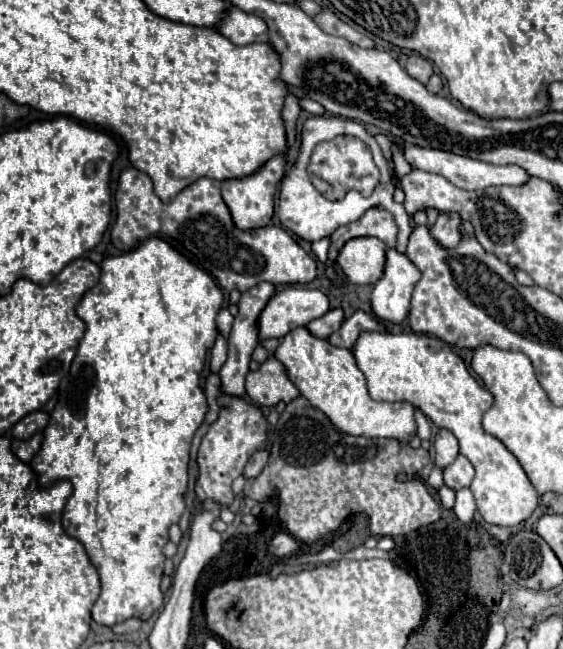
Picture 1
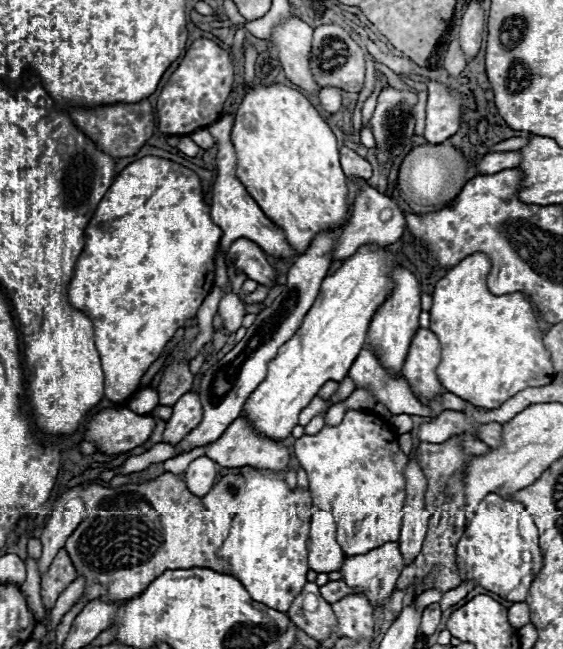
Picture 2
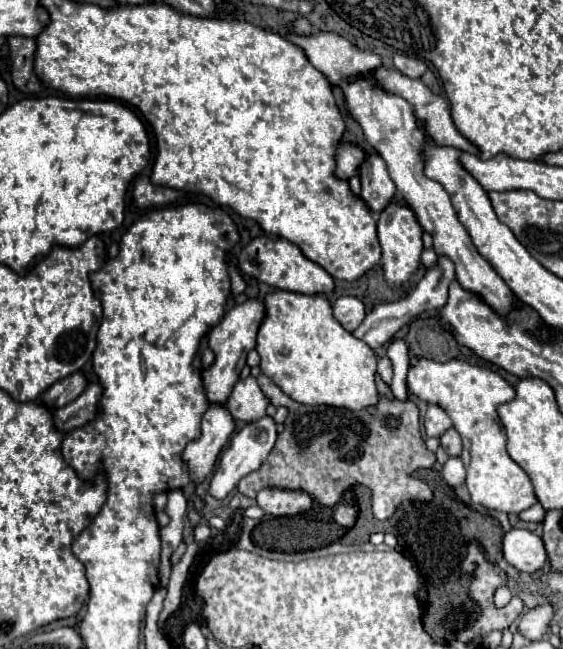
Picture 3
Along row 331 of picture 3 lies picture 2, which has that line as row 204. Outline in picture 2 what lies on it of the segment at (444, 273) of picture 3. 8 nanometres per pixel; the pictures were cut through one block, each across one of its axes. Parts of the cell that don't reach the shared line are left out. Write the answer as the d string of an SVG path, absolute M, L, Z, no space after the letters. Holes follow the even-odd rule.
M364 184L362 190L356 196L354 202L354 212L350 216L350 224L344 228L336 248L334 248L334 260L342 260L348 258L352 254L356 254L356 250L362 244L378 244L378 246L386 246L386 244L394 244L396 240L400 240L400 236L406 230L406 218L404 218L404 210L388 196L380 194L378 190L374 190L372 186Z

